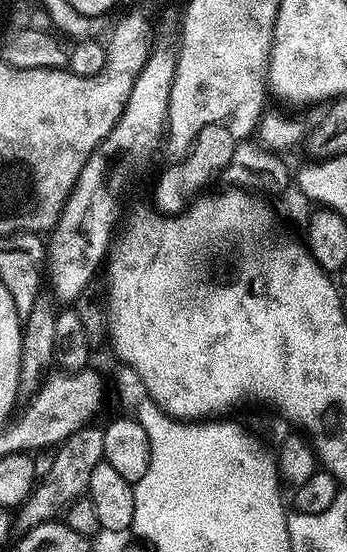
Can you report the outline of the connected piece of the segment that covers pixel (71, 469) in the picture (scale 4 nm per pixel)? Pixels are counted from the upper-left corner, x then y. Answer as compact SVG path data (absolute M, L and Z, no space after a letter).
M85 426L77 428L74 433L53 453L54 461L46 472L46 477L39 479L34 485L25 503L21 505L23 529L29 530L37 524L45 524L55 519L54 514L62 507L69 505L83 495L89 489L92 470L103 463L104 434L102 428Z

